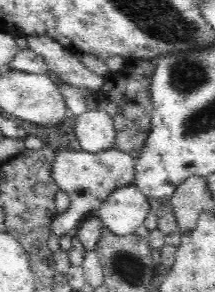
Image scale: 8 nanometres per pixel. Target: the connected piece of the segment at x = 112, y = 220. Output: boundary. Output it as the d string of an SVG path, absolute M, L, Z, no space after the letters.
M135 184L119 187L95 211L101 223L115 235L135 234L150 211L149 197Z

